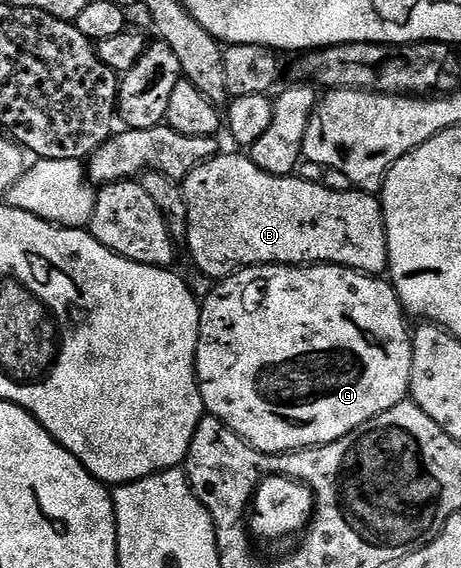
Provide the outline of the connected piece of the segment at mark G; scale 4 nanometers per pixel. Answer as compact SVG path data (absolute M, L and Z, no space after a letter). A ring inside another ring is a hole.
M257 264L244 266L216 284L219 285L201 300L199 341L195 347L195 376L199 380L204 409L222 424L232 428L246 444L252 444L258 452L286 454L337 442L337 438L345 438L345 434L357 430L357 426L408 399L411 387L412 333L409 328L407 332L408 321L405 319L403 305L399 302L399 295L386 279L369 276L365 272L354 272L351 268L342 268L340 264Z

